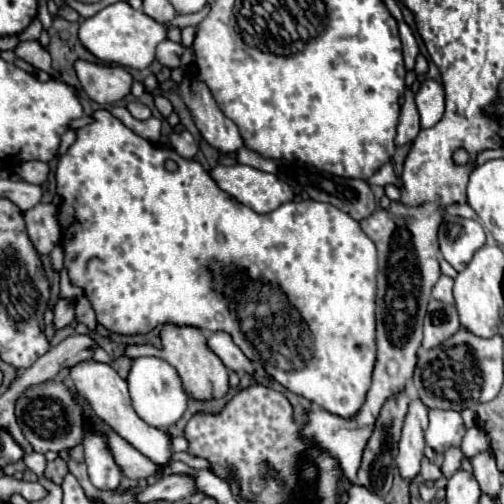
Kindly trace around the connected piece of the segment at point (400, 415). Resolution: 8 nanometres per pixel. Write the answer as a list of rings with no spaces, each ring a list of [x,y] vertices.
[[[405,388],[401,392],[395,392],[393,396],[389,396],[375,420],[375,428],[373,434],[363,450],[363,464],[359,468],[357,474],[357,484],[373,490],[375,494],[385,496],[391,490],[391,482],[393,482],[393,474],[395,474],[395,458],[397,458],[397,444],[401,438],[401,428],[403,428],[403,420],[407,416],[407,408],[409,402],[413,400],[413,394]]]

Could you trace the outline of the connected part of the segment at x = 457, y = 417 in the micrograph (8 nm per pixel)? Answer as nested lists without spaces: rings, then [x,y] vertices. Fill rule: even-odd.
[[[429,410],[429,428],[425,442],[439,454],[459,446],[465,436],[465,424],[461,414],[455,410]]]

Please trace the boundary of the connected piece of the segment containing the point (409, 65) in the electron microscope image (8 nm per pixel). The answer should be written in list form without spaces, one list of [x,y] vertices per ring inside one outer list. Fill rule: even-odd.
[[[405,23],[398,25],[399,36],[402,42],[403,60],[407,71],[415,67],[416,57],[419,54],[419,47],[412,29]]]

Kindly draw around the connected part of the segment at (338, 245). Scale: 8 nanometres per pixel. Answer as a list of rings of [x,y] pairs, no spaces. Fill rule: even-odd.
[[[97,110],[93,114],[95,122],[77,130],[75,144],[67,150],[65,156],[59,158],[55,176],[57,176],[57,194],[63,198],[59,208],[59,222],[65,246],[65,268],[69,270],[71,282],[81,286],[87,298],[93,304],[97,320],[111,332],[117,334],[139,334],[149,332],[155,326],[165,322],[173,322],[175,326],[201,326],[201,330],[223,330],[233,336],[233,342],[241,348],[241,352],[253,362],[261,364],[269,376],[273,376],[287,390],[315,402],[323,410],[337,414],[341,418],[353,418],[367,396],[371,386],[371,374],[377,360],[377,344],[375,344],[375,294],[377,294],[377,250],[371,238],[361,230],[359,222],[349,218],[349,214],[337,210],[335,206],[303,200],[303,202],[287,202],[277,210],[267,214],[257,214],[249,206],[237,202],[229,194],[225,194],[213,178],[203,170],[203,166],[195,160],[181,158],[173,148],[165,148],[159,144],[151,144],[137,134],[133,134],[127,126],[123,126],[109,110]],[[173,160],[175,170],[165,170],[165,162]]]

